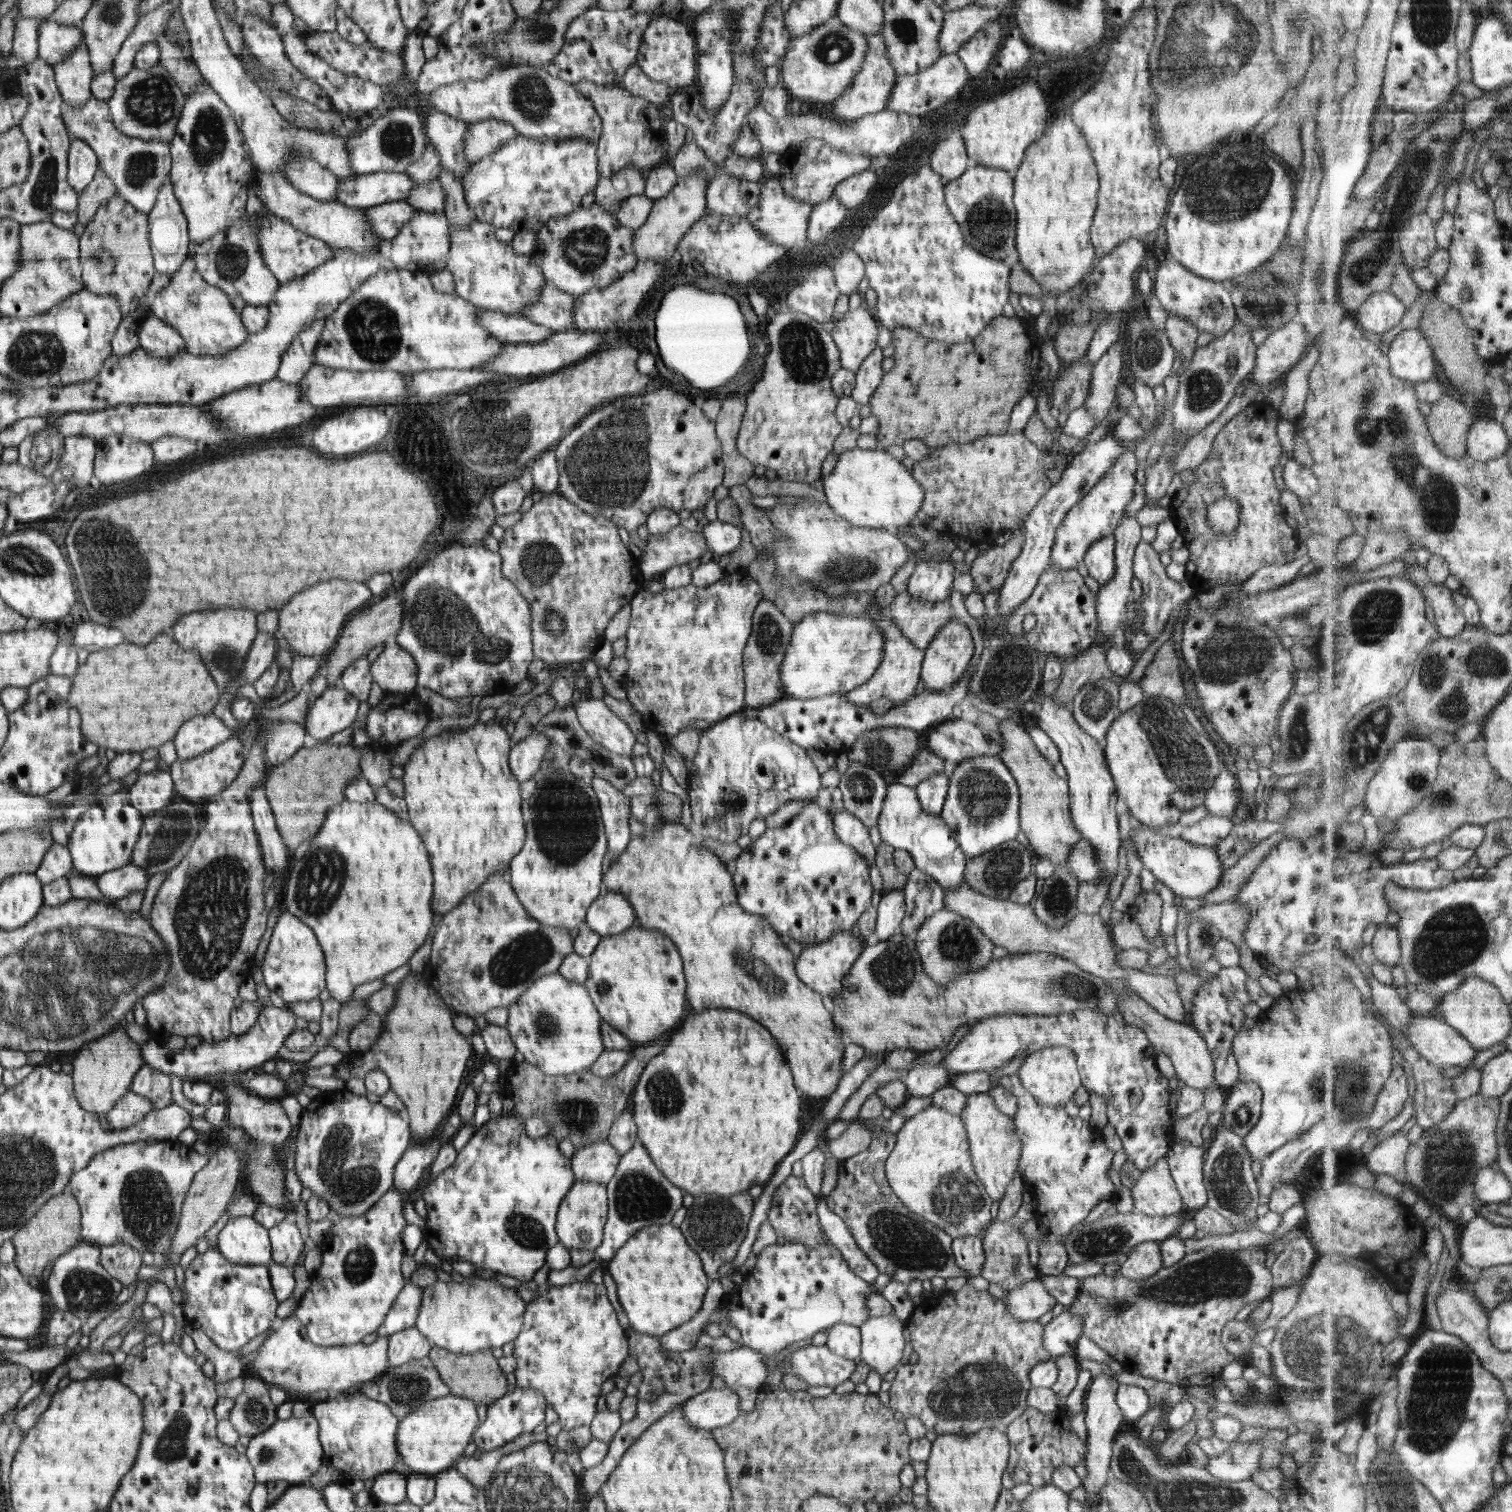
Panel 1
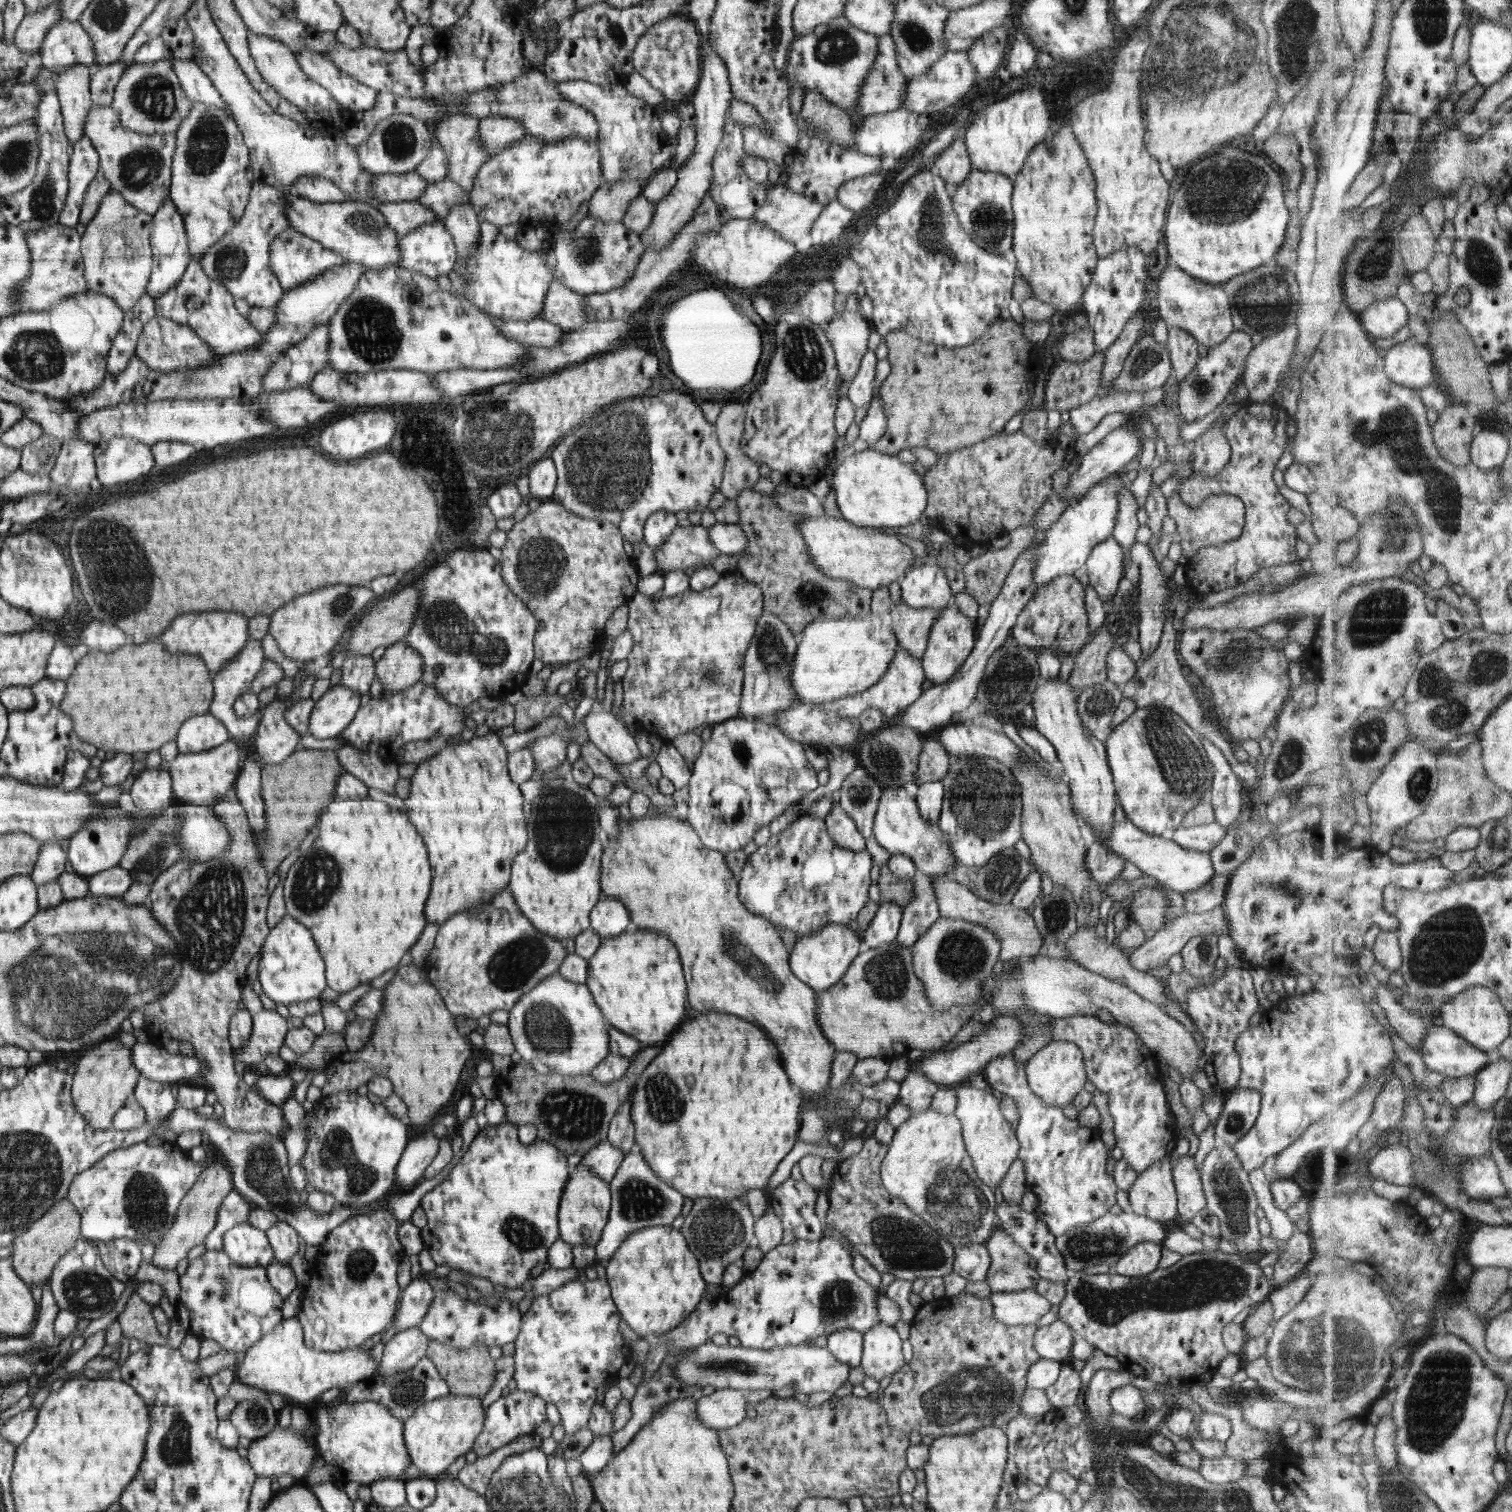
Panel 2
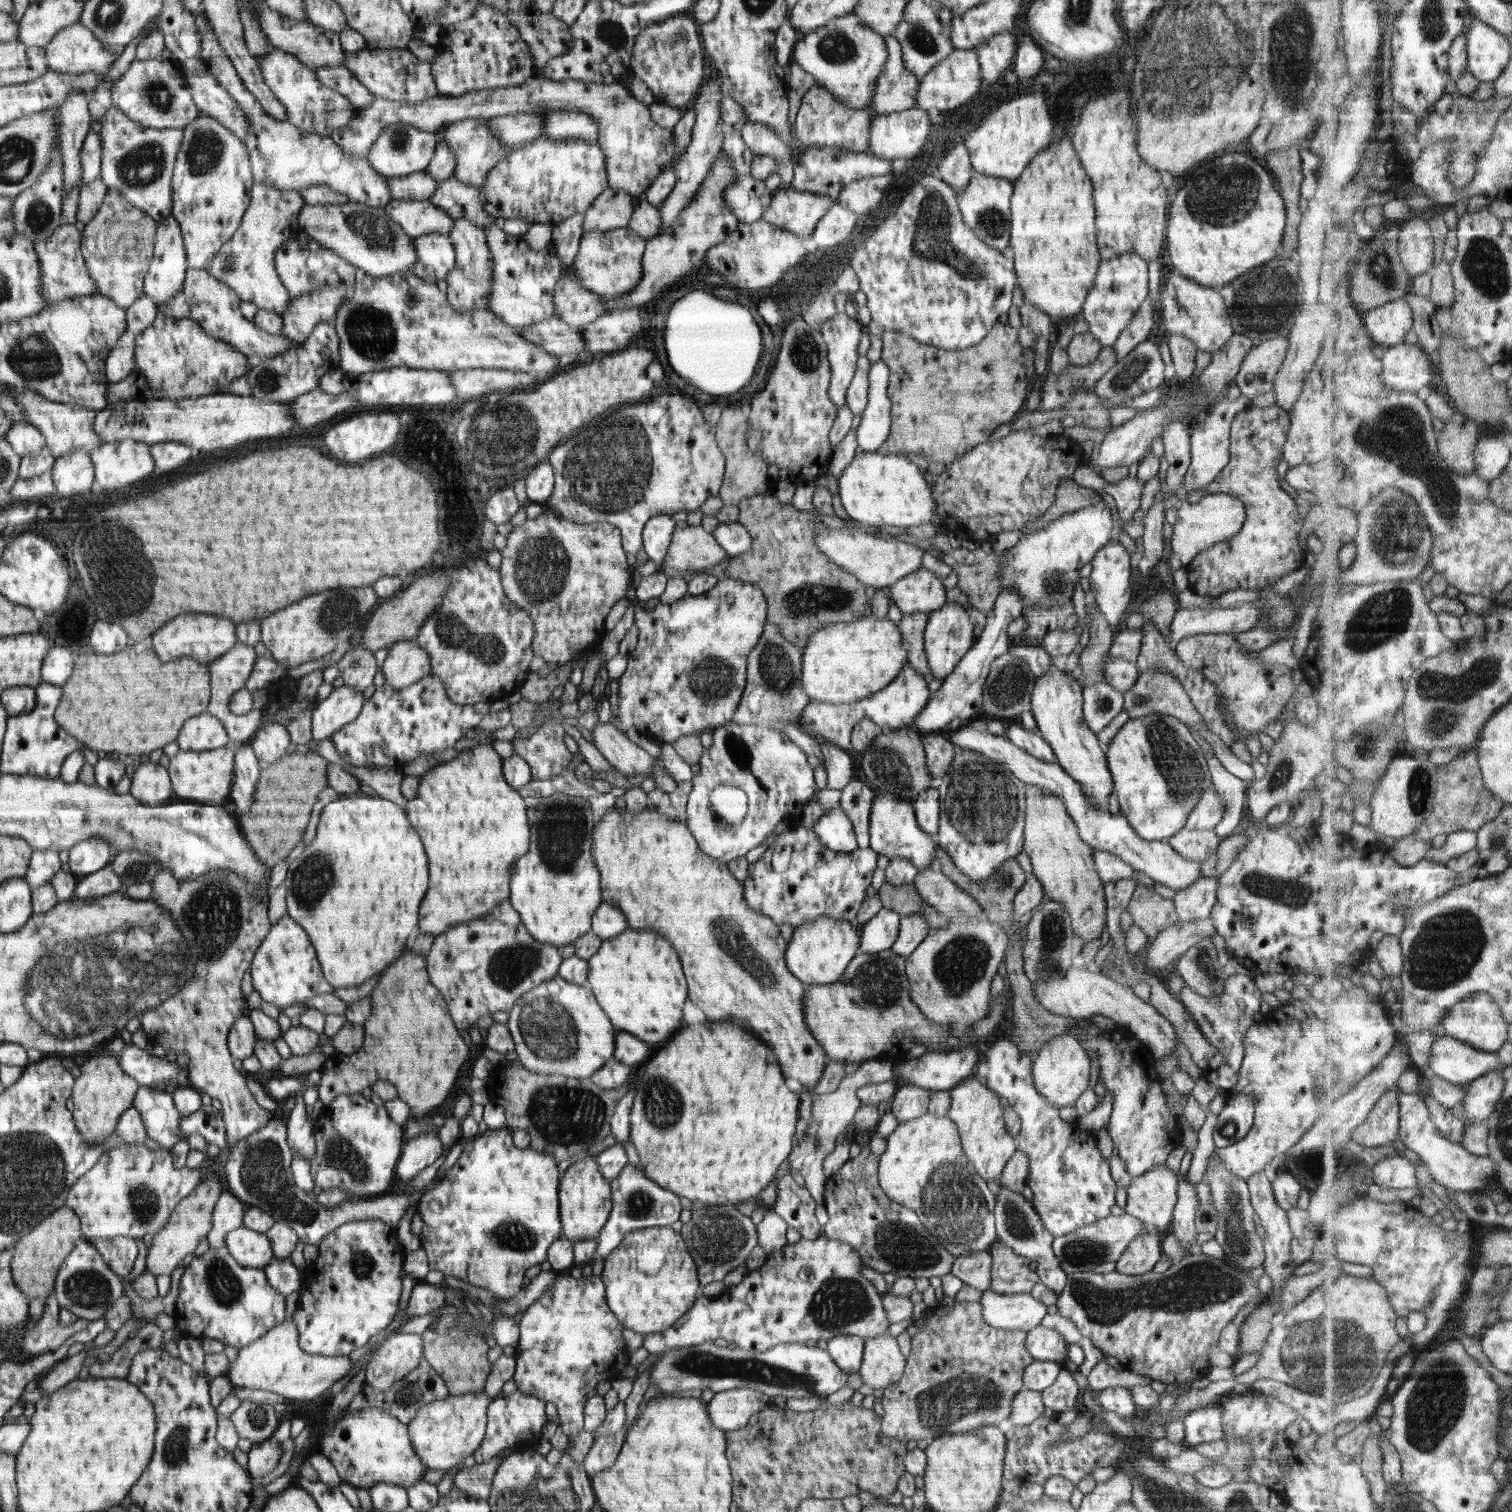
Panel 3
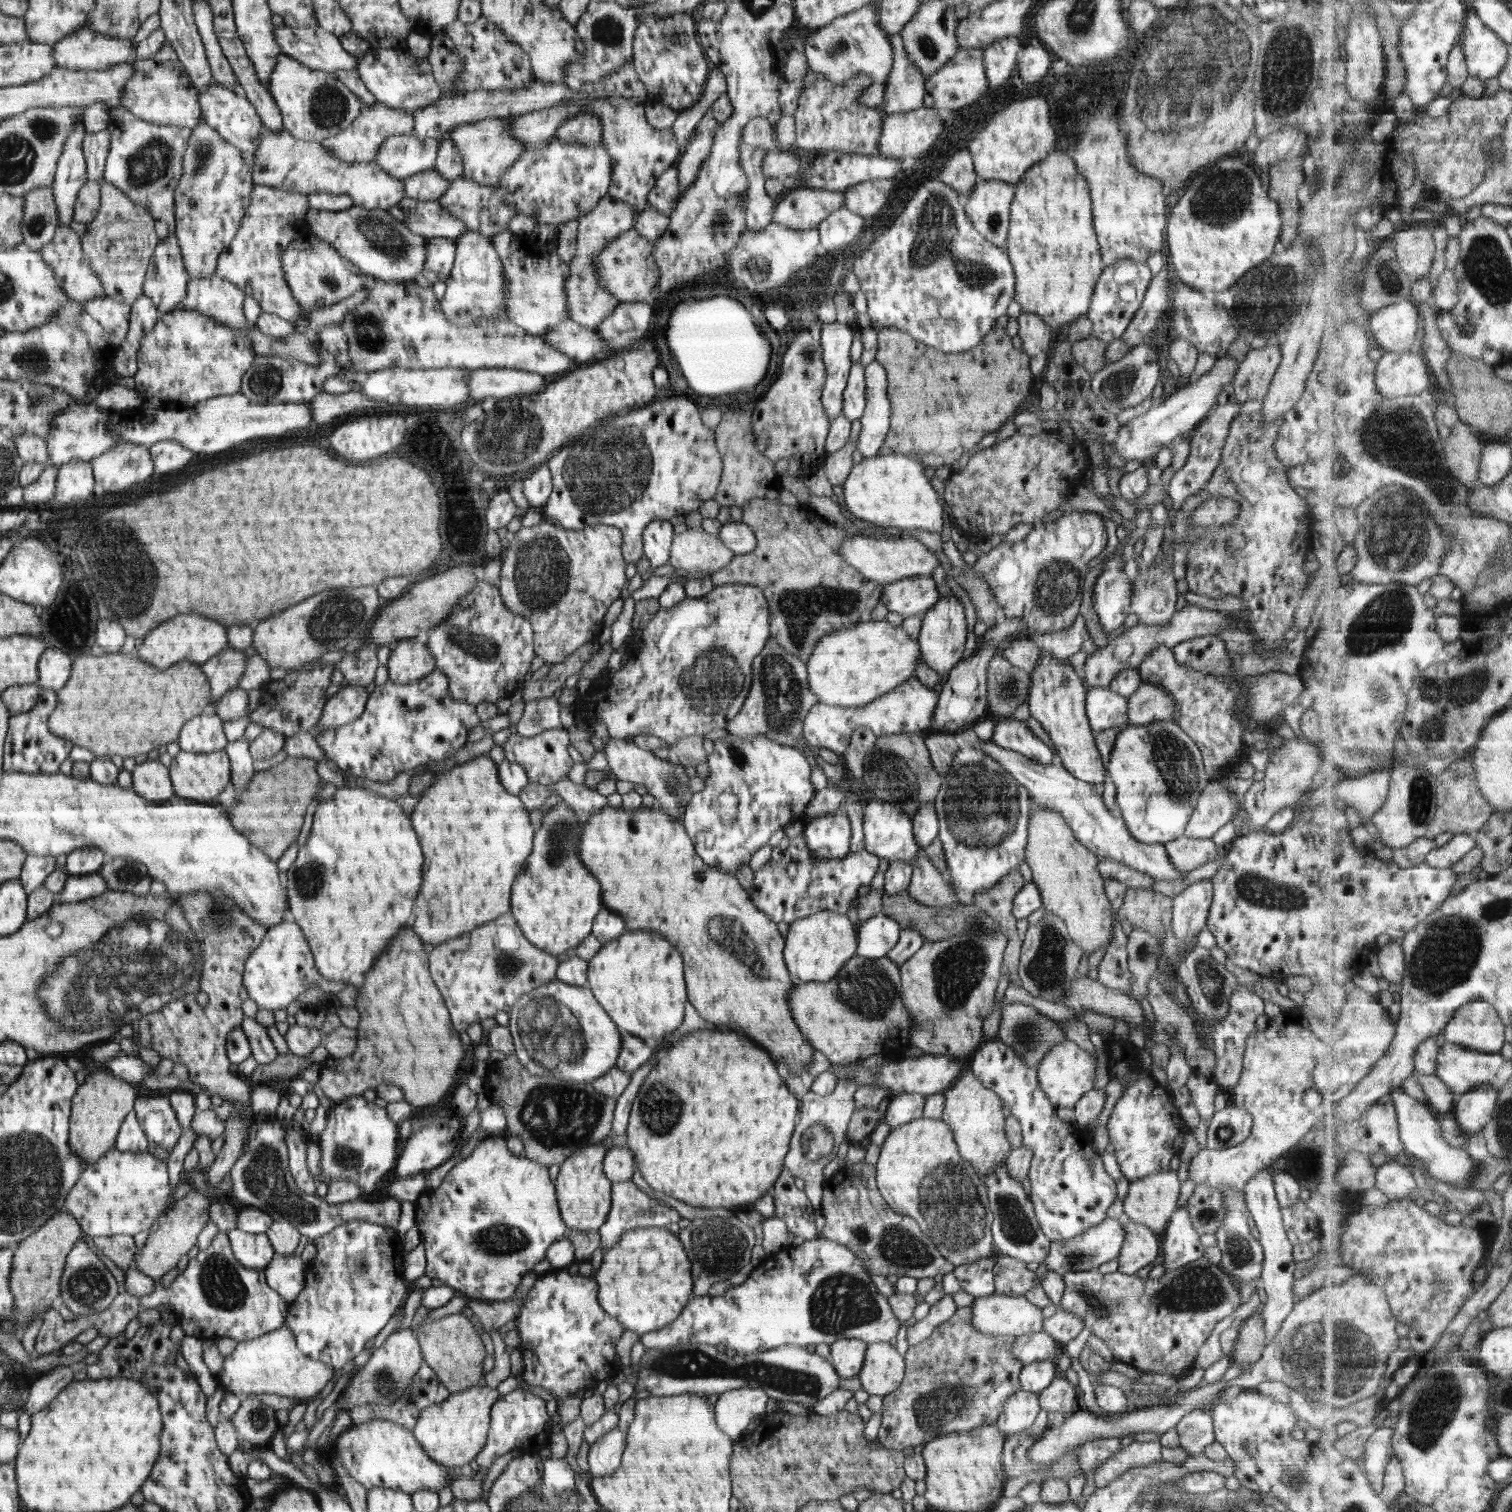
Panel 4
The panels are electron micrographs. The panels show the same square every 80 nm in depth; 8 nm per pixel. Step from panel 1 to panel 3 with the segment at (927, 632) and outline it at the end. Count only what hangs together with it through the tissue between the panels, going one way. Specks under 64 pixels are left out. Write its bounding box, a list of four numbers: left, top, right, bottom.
[898,612,935,683]

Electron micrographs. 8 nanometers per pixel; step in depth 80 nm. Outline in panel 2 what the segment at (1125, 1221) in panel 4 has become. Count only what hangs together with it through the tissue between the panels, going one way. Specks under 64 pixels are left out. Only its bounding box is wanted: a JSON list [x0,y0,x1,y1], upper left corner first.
[1116,1238,1161,1277]

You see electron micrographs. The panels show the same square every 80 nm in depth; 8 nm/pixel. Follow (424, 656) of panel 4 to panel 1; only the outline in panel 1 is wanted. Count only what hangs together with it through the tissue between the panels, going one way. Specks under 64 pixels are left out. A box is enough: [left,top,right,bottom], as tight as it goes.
[370,643,419,693]

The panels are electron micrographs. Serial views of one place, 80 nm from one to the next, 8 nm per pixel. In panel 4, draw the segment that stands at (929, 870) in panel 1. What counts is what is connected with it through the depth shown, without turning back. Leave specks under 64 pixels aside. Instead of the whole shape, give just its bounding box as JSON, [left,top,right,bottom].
[863,799,924,863]

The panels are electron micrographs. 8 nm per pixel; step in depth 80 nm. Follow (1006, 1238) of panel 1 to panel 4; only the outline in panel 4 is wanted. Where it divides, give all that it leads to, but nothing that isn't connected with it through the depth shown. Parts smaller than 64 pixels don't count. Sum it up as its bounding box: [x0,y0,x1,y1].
[993,1254,1039,1296]

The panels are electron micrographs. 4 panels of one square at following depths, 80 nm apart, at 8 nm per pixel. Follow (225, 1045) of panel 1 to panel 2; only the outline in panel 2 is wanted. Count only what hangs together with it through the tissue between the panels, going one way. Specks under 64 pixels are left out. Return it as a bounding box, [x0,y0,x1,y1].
[133,984,291,1083]

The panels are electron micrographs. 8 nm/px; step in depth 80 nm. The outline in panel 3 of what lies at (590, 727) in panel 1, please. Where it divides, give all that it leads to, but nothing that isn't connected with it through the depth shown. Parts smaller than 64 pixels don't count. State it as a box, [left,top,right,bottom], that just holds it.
[593,722,677,794]

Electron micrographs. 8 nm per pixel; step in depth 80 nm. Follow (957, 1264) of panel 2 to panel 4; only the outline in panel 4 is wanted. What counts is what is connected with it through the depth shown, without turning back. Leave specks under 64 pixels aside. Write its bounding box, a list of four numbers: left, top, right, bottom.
[953,1255,995,1299]

